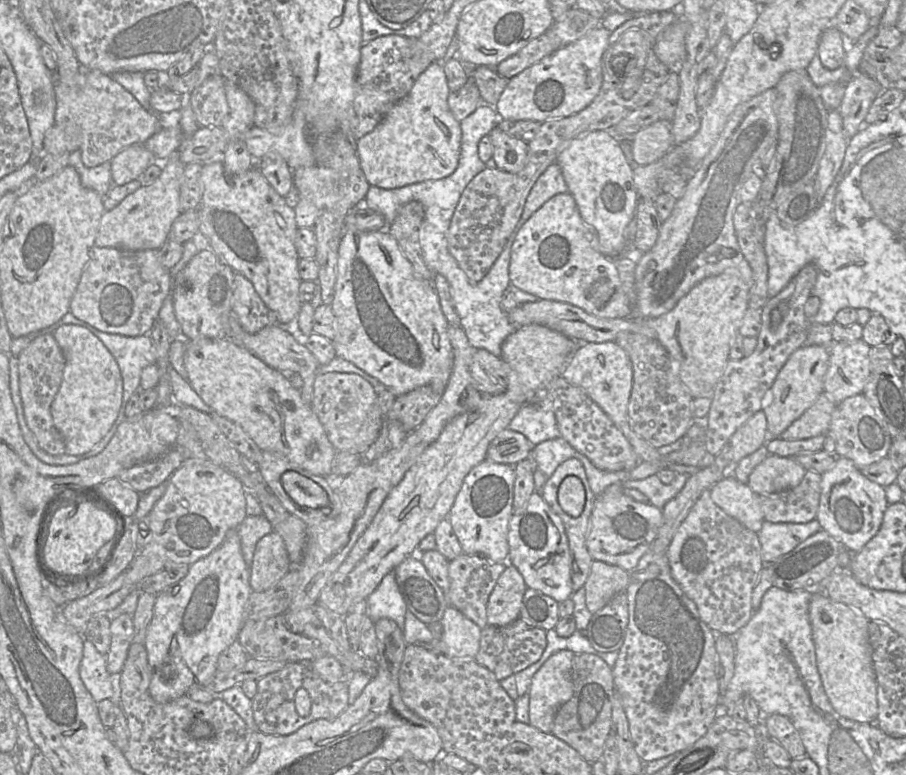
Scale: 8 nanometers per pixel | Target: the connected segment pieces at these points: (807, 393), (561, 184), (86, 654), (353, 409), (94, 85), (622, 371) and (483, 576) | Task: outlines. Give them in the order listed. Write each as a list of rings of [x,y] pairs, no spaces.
[[[803,345],[793,352],[762,399],[761,411],[767,420],[766,442],[780,436],[823,393],[829,364],[828,350],[819,345]]]
[[[558,164],[550,165],[536,180],[531,188],[515,229],[520,229],[529,217],[548,199],[559,193],[567,192],[567,184]]]
[[[87,640],[84,642],[79,674],[86,689],[97,703],[113,697],[114,687],[107,669],[106,655],[99,653],[93,643]]]
[[[326,373],[315,376],[310,408],[336,451],[360,455],[376,440],[385,419],[376,408],[376,397],[373,386],[357,374]]]
[[[82,70],[72,78],[58,78],[56,73],[55,125],[76,125],[81,133],[80,158],[85,167],[92,168],[110,162],[124,149],[144,144],[160,129],[160,117],[152,110],[145,109],[141,103],[123,86],[98,70]]]
[[[614,341],[580,342],[575,347],[560,376],[568,383],[581,388],[605,412],[614,425],[623,433],[641,461],[668,461],[680,465],[698,466],[706,455],[705,447],[703,445],[693,445],[693,442],[679,451],[660,455],[656,448],[638,437],[630,429],[627,412],[633,386],[633,370],[626,352]]]
[[[460,555],[449,561],[448,588],[444,590],[450,607],[460,611],[465,617],[473,621],[481,629],[487,623],[487,603],[497,579],[509,565],[506,562],[491,562],[481,556]]]

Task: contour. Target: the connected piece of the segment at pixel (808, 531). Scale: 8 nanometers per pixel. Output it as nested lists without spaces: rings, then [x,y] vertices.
[[[816,519],[806,523],[772,523],[764,520],[757,533],[763,562],[774,563],[820,530],[821,525]]]

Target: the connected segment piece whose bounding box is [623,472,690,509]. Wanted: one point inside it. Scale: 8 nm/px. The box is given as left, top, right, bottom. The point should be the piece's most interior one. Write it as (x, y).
(658, 494)

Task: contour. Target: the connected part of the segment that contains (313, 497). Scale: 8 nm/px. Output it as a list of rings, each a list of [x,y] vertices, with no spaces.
[[[284,472],[281,476],[281,484],[286,494],[299,506],[321,508],[327,505],[324,489],[298,472]]]

